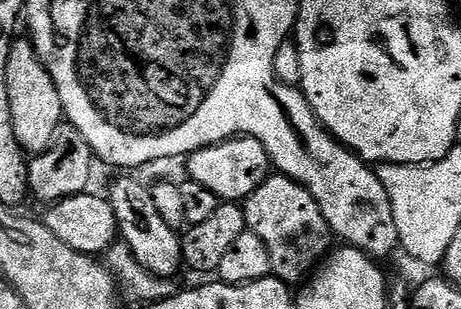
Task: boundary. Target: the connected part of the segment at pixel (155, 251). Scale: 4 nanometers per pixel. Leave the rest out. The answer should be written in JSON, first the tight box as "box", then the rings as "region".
{"box":[109,175,184,279],"region":[[[119,175],[111,185],[109,200],[117,219],[118,236],[127,244],[132,259],[144,269],[144,274],[166,279],[173,276],[178,269],[184,268],[180,234],[161,219],[153,203],[151,190],[146,184],[143,186],[135,175]]]}

